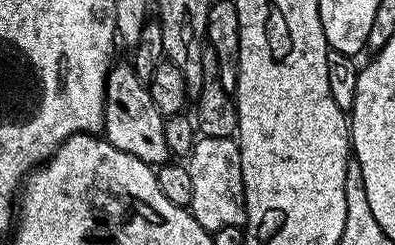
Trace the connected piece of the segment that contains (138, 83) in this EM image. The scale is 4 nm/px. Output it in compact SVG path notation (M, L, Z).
M114 65L105 77L105 125L103 137L119 152L127 152L151 167L165 165L171 155L167 148L167 139L163 136L163 124L166 115L155 108L155 100L151 100L151 92L146 79L133 71L132 65Z

